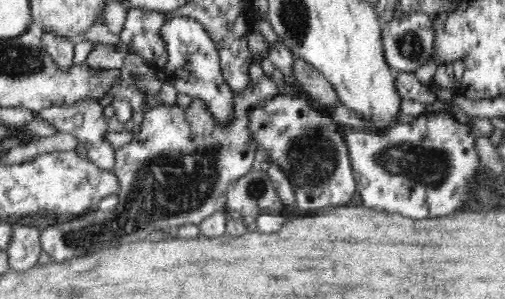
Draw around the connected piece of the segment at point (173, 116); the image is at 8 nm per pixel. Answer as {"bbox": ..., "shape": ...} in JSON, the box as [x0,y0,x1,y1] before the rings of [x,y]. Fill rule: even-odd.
{"bbox":[39,63,278,263],"shape":[[[252,63],[249,74],[252,80],[252,89],[246,89],[235,95],[236,122],[230,128],[218,126],[208,112],[205,102],[198,98],[192,99],[188,107],[165,106],[163,104],[151,107],[148,102],[144,101],[142,103],[144,121],[142,121],[140,132],[133,136],[128,145],[115,150],[115,164],[112,170],[121,182],[118,207],[114,211],[93,208],[68,222],[47,226],[39,231],[41,251],[52,262],[58,263],[71,257],[84,257],[98,251],[126,245],[128,242],[144,241],[148,239],[152,231],[158,229],[164,230],[165,228],[179,227],[189,223],[198,226],[206,217],[210,217],[214,211],[224,210],[226,212],[225,194],[229,185],[240,177],[244,177],[256,165],[254,155],[258,147],[255,145],[255,141],[248,136],[246,111],[264,97],[278,95],[277,85],[271,77],[266,77],[266,74],[260,70],[260,63]]]}

